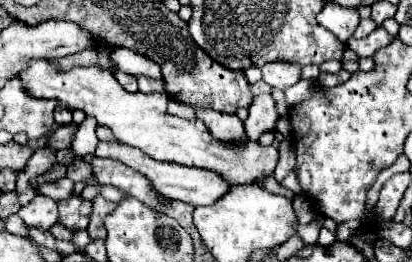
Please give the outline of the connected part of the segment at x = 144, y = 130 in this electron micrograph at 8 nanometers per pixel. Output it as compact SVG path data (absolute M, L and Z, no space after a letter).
M33 60L29 70L19 74L27 92L37 98L55 98L65 108L81 108L87 116L93 116L101 126L111 128L113 136L121 144L143 150L157 162L173 162L181 166L193 166L221 174L229 184L255 184L259 178L273 174L279 152L275 146L259 146L259 142L247 140L245 144L221 142L211 138L207 126L201 120L183 120L167 112L167 102L161 92L135 92L129 94L117 84L115 76L101 72L97 66L71 68L69 72L55 72L49 60Z

